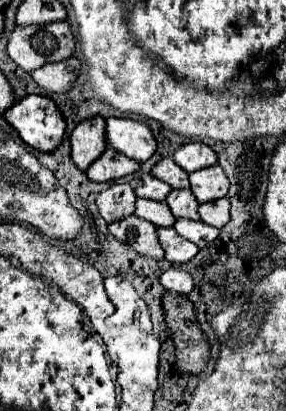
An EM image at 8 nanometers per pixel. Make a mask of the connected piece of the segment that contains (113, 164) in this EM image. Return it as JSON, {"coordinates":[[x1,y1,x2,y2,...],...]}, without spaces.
{"coordinates":[[107,147,105,153,91,163,91,167,87,169,87,177,95,183,103,183,103,181,113,181,119,179,123,175,135,173,139,169,141,163,117,153,115,149]]}

